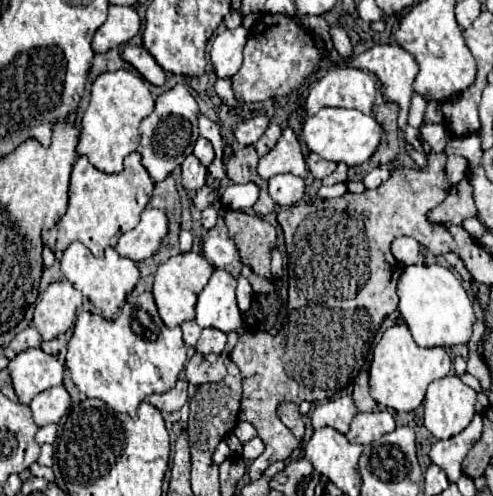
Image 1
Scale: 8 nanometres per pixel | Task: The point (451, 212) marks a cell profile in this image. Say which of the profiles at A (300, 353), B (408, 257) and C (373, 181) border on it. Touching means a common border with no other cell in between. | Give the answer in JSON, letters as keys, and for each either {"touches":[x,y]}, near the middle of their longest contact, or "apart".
{"A":{"touches":[436,207]},"B":"apart","C":"apart"}

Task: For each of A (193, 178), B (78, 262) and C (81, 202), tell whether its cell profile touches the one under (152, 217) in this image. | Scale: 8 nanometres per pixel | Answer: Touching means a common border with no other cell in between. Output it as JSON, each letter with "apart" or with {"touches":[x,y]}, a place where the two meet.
{"A":"apart","B":{"touches":[123,256]},"C":{"touches":[134,227]}}

